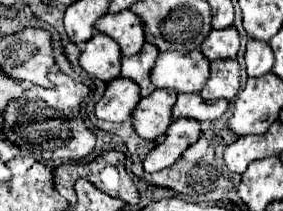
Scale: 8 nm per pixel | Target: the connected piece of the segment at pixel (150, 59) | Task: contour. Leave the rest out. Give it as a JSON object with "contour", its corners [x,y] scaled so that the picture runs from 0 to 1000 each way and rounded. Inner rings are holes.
{"contour":[[[512,204],[484,261],[428,280],[420,365],[477,384],[498,412],[498,460],[519,460],[534,431],[548,431],[541,393],[527,384],[527,346],[534,346],[534,318],[541,318],[555,261],[562,261],[562,242],[541,213]]]}

